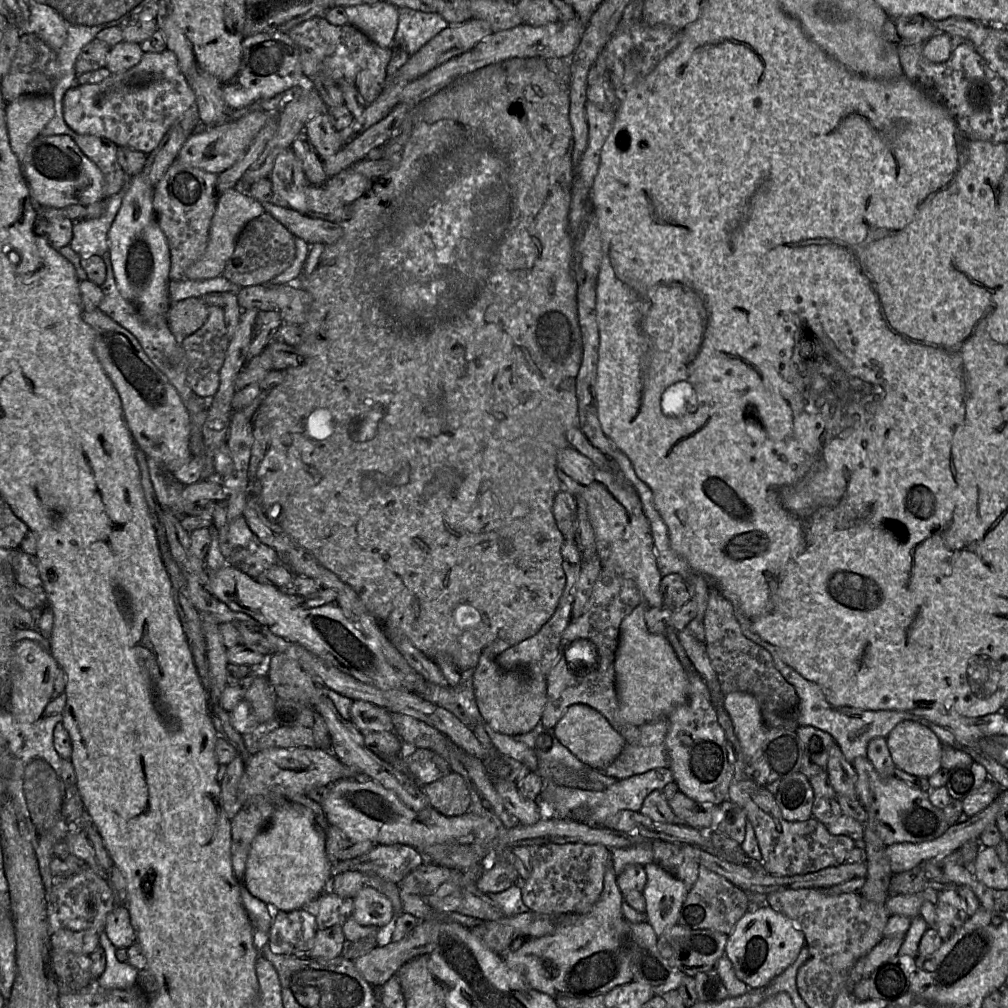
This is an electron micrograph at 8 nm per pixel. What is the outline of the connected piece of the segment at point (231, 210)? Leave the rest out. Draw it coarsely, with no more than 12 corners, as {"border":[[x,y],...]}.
{"border":[[237,188],[218,195],[206,250],[185,278],[223,275],[242,230],[265,211]]}

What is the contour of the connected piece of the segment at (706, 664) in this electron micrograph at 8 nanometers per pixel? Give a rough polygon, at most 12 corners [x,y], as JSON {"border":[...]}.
{"border":[[677,632],[696,671],[714,696],[721,684],[706,645],[691,632]]}

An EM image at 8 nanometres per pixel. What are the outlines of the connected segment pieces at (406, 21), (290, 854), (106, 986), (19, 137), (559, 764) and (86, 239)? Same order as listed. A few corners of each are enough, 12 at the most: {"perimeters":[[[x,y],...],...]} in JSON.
{"perimeters":[[[398,8],[391,48],[410,55],[450,24],[438,13]],[[276,806],[252,841],[243,884],[273,910],[329,887],[325,834]],[[103,932],[99,946],[106,967],[96,981],[102,990],[135,986],[138,970],[116,959],[117,948]],[[22,95],[6,107],[11,149],[22,161],[53,118],[52,95]],[[541,722],[513,736],[558,786],[602,791],[618,781],[582,763]],[[128,191],[106,198],[102,216],[74,222],[69,247],[81,257],[109,252],[108,232]]]}

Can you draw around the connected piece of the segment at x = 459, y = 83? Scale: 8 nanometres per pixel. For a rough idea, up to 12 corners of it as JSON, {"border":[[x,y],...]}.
{"border":[[456,78],[299,284],[250,489],[459,670],[566,586],[570,85]]}

